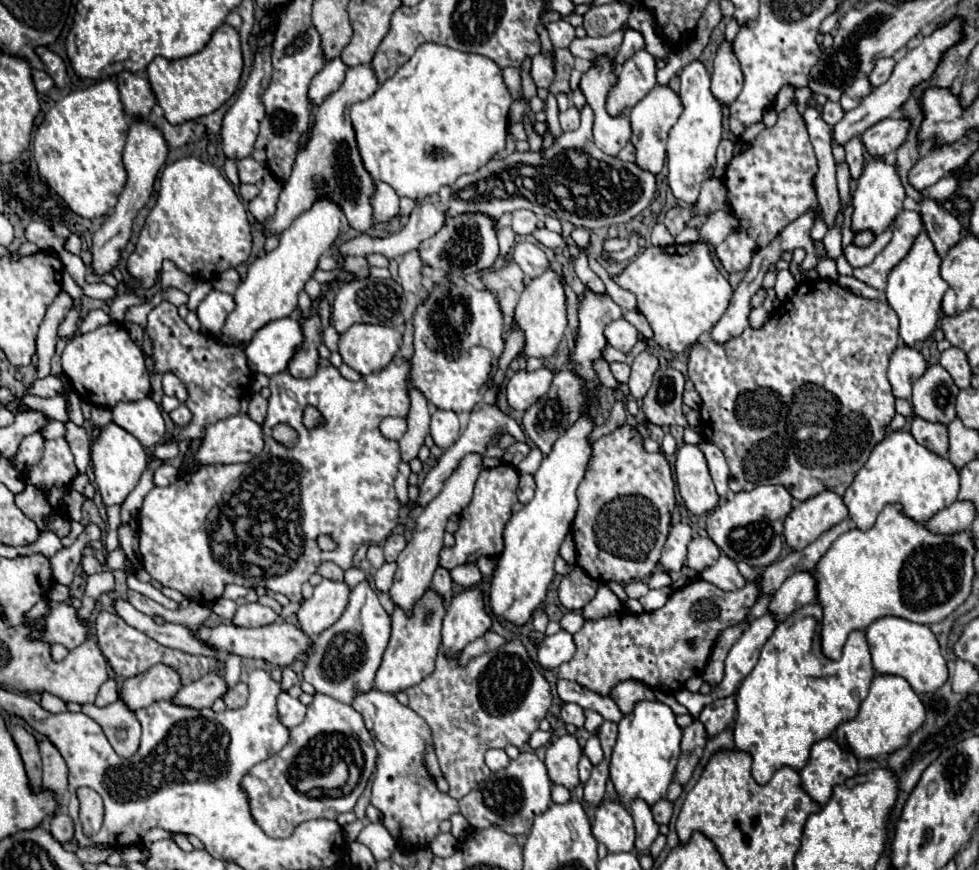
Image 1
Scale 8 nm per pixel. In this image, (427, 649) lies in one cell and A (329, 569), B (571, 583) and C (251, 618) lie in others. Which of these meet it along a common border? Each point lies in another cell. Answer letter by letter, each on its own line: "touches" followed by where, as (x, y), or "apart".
A: apart
B: apart
C: apart

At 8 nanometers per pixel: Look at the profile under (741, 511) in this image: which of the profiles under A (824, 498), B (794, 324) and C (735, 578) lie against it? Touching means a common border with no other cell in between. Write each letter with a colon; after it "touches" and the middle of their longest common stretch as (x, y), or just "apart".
A: touches (784, 522)
B: touches (766, 484)
C: touches (728, 556)

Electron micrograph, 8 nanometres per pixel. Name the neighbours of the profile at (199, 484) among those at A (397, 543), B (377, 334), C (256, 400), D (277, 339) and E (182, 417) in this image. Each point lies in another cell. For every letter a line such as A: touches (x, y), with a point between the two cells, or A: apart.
A: touches (388, 536)
B: touches (382, 368)
C: touches (267, 407)
D: touches (278, 373)
E: apart

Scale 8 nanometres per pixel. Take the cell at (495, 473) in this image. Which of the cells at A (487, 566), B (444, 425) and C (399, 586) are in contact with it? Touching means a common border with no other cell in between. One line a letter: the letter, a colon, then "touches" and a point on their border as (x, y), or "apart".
A: touches (485, 556)
B: apart
C: touches (472, 491)

